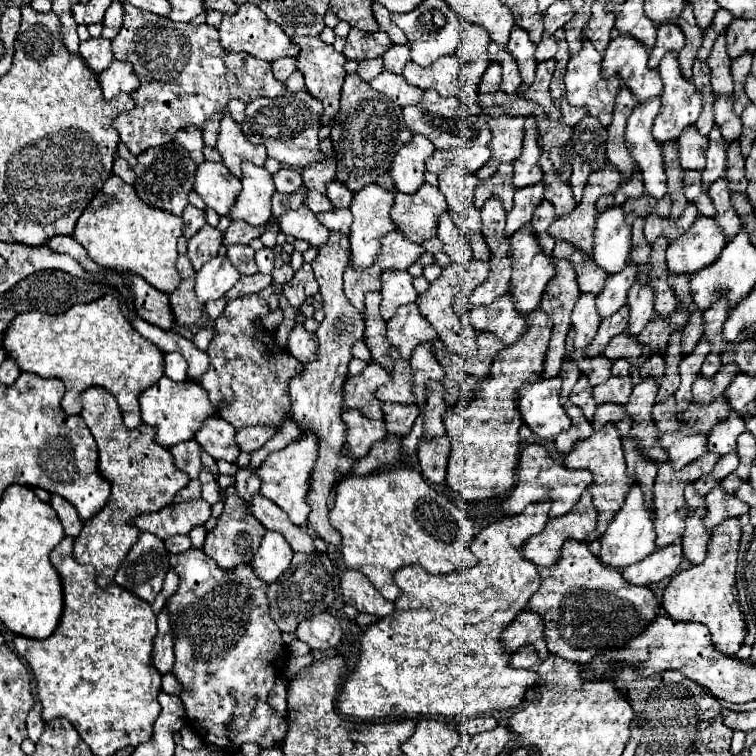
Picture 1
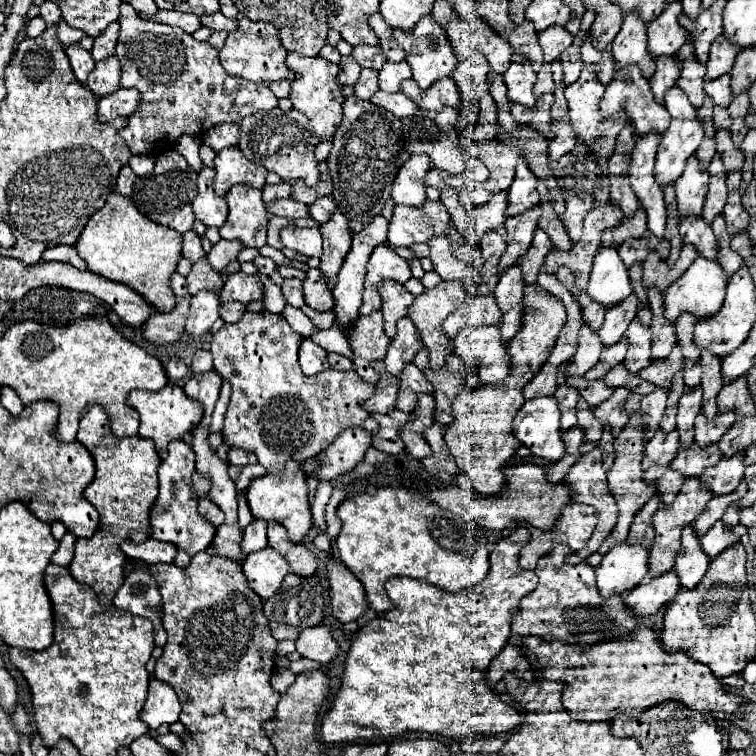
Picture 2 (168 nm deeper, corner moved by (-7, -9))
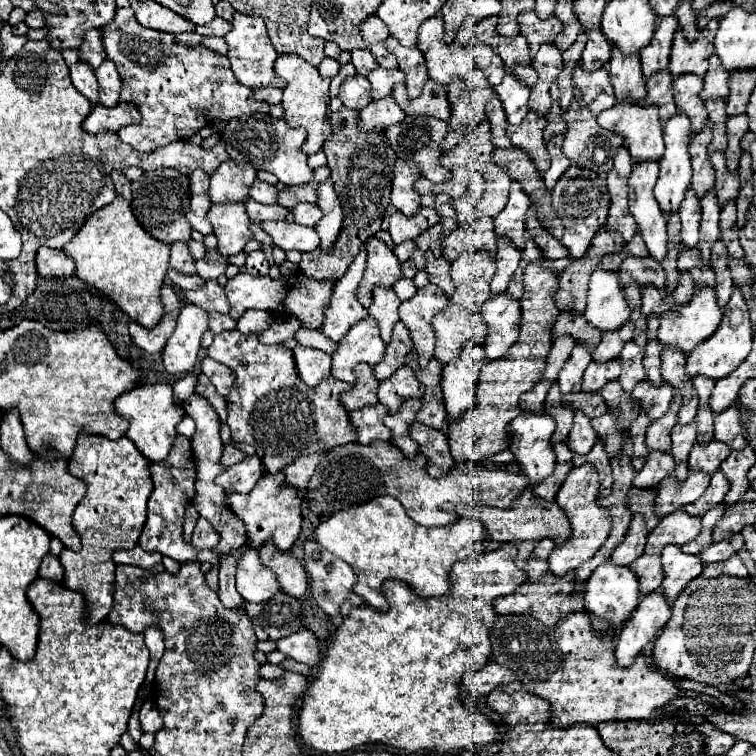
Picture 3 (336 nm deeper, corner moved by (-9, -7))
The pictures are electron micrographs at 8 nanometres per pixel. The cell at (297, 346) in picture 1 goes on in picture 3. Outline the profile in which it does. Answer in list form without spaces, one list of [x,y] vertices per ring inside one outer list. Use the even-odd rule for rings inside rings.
[[[295,346],[293,348],[293,358],[295,358],[295,368],[299,378],[307,386],[319,384],[323,378],[329,376],[331,370],[331,356],[315,350],[315,348],[305,348],[305,346]]]

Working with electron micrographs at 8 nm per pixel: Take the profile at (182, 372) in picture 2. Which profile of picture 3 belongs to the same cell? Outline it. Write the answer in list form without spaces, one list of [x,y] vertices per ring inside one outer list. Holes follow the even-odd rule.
[[[195,304],[181,308],[177,328],[163,348],[163,366],[169,374],[187,374],[197,362],[201,334],[207,330],[207,312]]]

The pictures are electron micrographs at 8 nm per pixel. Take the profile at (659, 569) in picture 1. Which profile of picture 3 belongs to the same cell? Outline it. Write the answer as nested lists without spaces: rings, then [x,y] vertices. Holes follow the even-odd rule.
[[[649,594],[627,620],[627,626],[617,636],[615,658],[619,666],[631,666],[637,654],[657,636],[657,632],[671,618],[671,610],[663,594]]]

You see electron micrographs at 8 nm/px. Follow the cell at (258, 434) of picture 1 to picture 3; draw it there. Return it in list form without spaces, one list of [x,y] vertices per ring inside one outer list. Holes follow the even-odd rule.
[[[225,446],[225,448],[223,448],[223,456],[221,456],[221,466],[229,468],[229,466],[241,462],[245,456],[247,456],[247,454],[243,454],[239,448],[235,448],[235,446]]]

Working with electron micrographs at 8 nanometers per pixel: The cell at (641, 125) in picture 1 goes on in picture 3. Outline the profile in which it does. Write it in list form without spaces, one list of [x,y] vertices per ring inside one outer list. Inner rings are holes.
[[[643,162],[633,168],[629,176],[629,212],[639,226],[649,256],[661,262],[667,254],[667,220],[653,196],[657,174],[657,162]]]

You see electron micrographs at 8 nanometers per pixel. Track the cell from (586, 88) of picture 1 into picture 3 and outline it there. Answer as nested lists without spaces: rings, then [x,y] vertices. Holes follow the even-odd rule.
[[[599,94],[589,106],[585,108],[579,108],[577,106],[577,100],[573,102],[573,106],[567,110],[567,114],[563,116],[565,122],[567,122],[567,134],[565,134],[565,142],[563,142],[563,154],[575,162],[579,168],[587,168],[587,170],[593,170],[597,174],[607,174],[611,168],[613,168],[613,158],[617,154],[617,150],[623,146],[623,138],[621,136],[615,136],[613,132],[607,132],[607,130],[601,130],[595,122],[597,114],[611,108],[617,100],[607,96],[607,94]]]

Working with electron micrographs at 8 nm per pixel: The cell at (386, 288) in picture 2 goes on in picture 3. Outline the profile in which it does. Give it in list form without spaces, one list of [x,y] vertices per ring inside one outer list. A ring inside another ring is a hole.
[[[383,286],[373,288],[373,304],[367,308],[367,312],[371,318],[377,320],[379,330],[381,330],[381,340],[385,344],[391,338],[393,326],[399,322],[399,312],[397,312],[399,304],[401,300],[393,292],[393,288],[383,288]]]

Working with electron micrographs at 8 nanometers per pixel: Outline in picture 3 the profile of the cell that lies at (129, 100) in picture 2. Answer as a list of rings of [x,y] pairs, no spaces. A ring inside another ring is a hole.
[[[117,104],[115,108],[95,106],[93,112],[83,122],[83,130],[87,134],[99,134],[99,132],[119,132],[123,126],[139,124],[139,110],[129,104]]]

